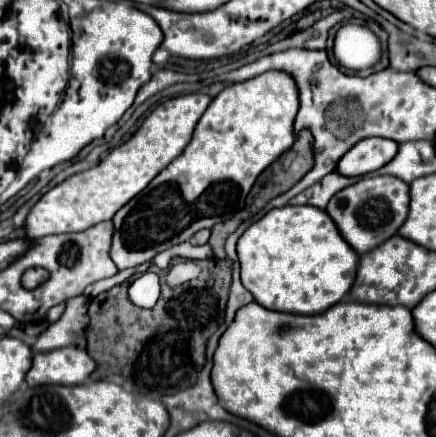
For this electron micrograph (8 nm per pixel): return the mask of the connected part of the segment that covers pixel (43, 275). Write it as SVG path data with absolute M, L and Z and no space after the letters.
M30 268L23 274L21 282L23 287L32 290L45 282L49 277L49 273L42 268Z

